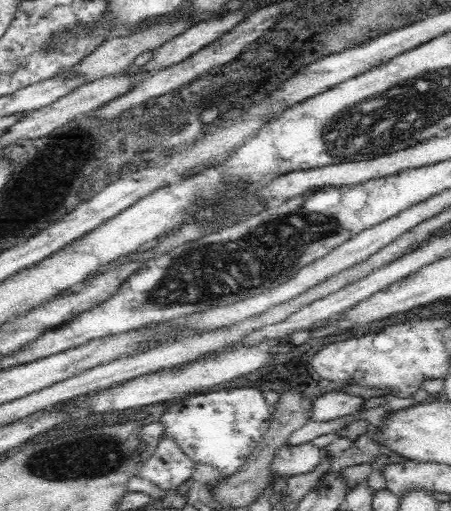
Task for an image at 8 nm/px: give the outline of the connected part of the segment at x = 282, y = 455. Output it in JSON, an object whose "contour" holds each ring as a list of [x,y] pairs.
{"contour":[[[311,442],[292,447],[282,445],[272,461],[271,472],[286,475],[287,478],[311,472],[323,459],[321,451]]]}

